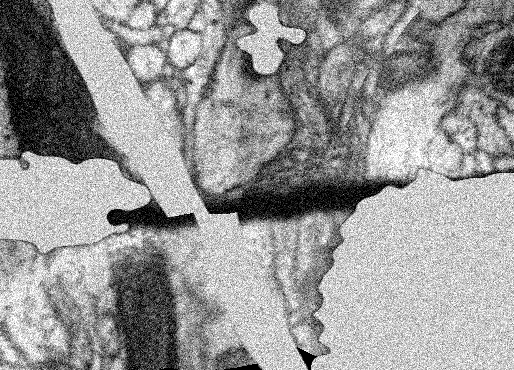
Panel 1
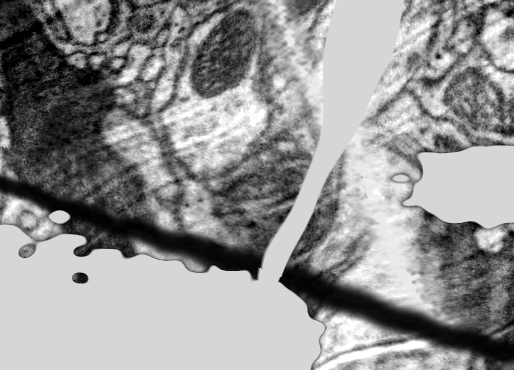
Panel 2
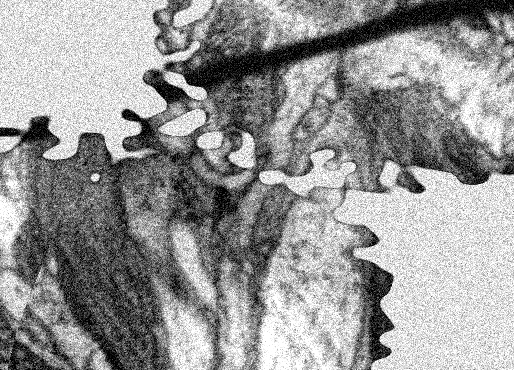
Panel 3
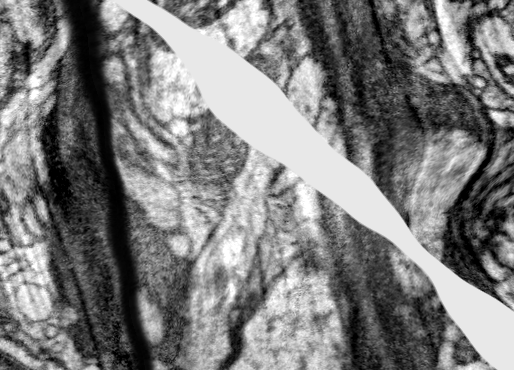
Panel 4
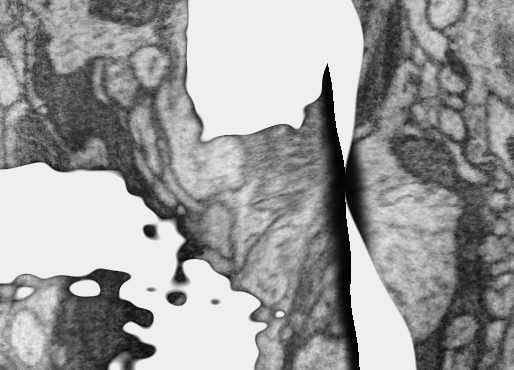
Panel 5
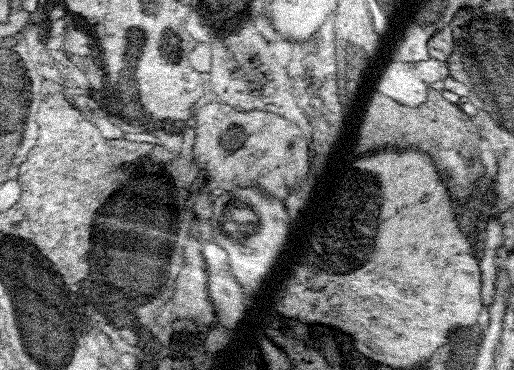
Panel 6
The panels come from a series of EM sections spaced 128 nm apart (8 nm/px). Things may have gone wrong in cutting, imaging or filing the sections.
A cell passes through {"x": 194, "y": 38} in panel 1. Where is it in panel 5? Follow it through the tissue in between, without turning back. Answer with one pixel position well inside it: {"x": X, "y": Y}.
{"x": 152, "y": 65}

